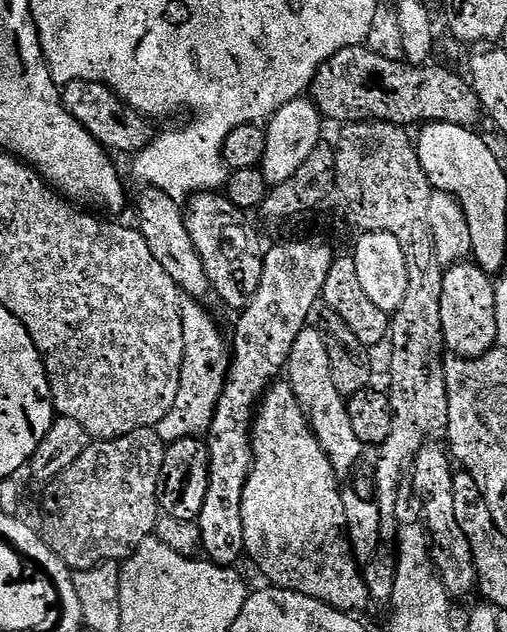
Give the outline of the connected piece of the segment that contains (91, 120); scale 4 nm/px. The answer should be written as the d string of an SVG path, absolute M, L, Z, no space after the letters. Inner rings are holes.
M76 80L64 85L61 101L65 103L67 111L110 153L130 152L130 154L136 154L153 141L155 129L149 125L152 123L141 113L129 107L125 101L119 99L106 84Z

